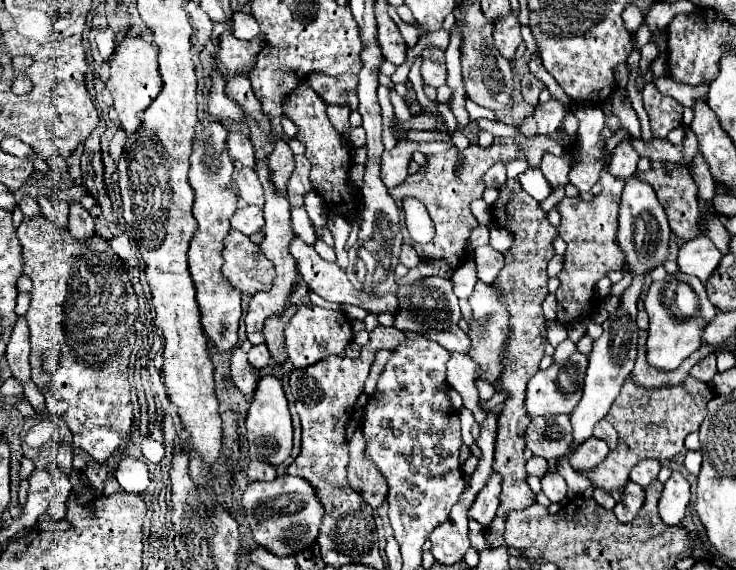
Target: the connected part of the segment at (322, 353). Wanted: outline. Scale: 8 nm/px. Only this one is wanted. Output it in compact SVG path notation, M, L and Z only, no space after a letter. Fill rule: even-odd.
M304 304L298 308L298 312L292 316L290 324L284 330L286 334L286 352L294 368L306 368L310 364L316 364L318 360L326 356L344 356L346 346L352 342L354 332L352 324L340 310L324 310L314 304Z

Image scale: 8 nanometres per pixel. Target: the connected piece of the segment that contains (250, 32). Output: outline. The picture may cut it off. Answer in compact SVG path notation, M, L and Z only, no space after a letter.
M236 8L236 12L234 12L234 34L236 34L238 38L258 36L258 34L260 34L260 28L258 28L254 16L242 12L240 8Z

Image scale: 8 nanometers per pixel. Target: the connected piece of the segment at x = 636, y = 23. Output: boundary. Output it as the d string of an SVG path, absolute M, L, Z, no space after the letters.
M628 4L626 12L622 12L622 20L626 22L626 28L630 32L636 32L640 28L640 24L644 22L644 16L642 16L642 12L638 8L634 8L632 4Z

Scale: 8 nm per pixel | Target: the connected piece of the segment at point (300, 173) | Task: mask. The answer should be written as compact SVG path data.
M294 156L296 168L288 180L288 200L292 208L298 208L304 204L304 194L310 192L310 162L306 156Z

